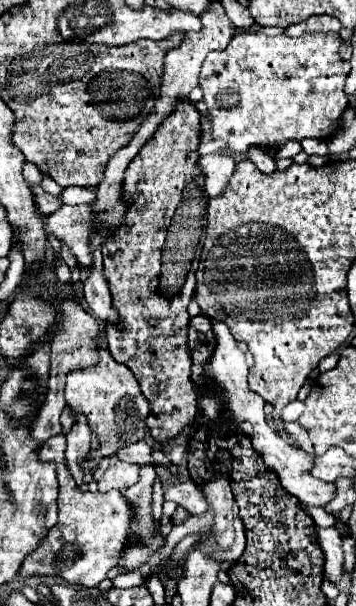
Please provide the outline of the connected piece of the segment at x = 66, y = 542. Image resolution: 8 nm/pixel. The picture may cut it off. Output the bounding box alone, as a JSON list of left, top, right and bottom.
[19,435,131,587]

